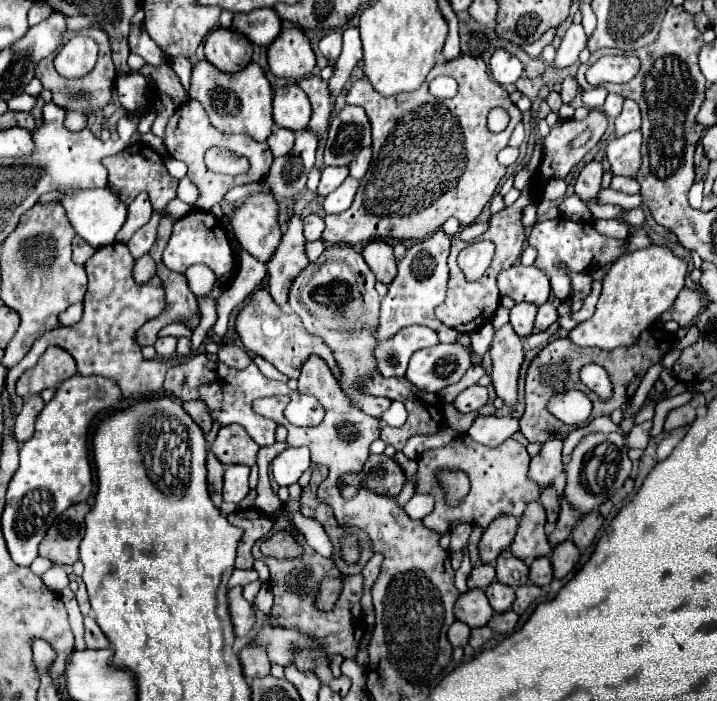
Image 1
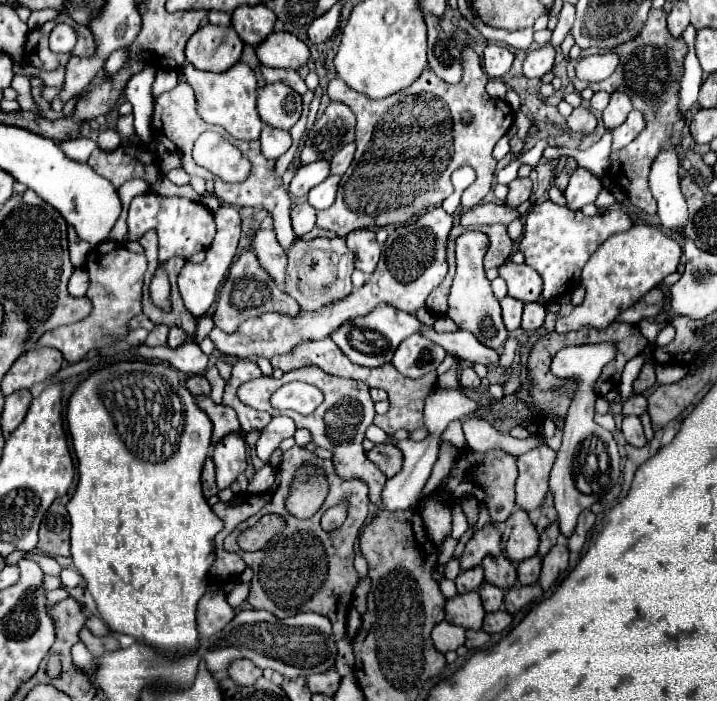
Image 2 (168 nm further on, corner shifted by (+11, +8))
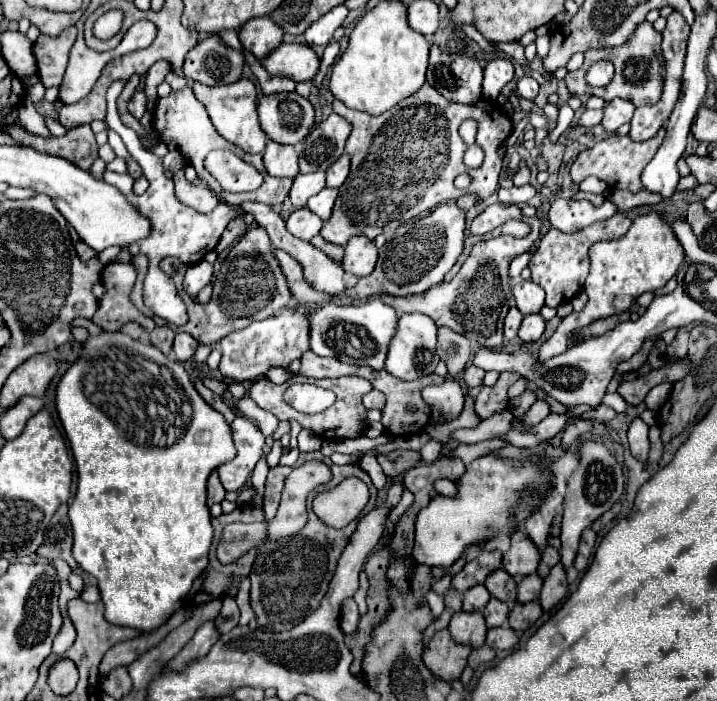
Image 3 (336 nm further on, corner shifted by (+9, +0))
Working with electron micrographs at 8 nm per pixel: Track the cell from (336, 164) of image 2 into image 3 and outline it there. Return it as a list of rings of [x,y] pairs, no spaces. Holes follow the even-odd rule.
[[[344,153],[334,165],[328,167],[328,171],[326,171],[326,187],[340,187],[348,177],[348,169],[350,169],[350,157]]]

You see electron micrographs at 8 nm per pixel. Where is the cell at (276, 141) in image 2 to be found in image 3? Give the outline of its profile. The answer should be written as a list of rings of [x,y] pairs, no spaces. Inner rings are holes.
[[[268,141],[264,151],[264,167],[272,177],[290,177],[298,175],[298,157],[296,149],[290,145],[278,145]]]

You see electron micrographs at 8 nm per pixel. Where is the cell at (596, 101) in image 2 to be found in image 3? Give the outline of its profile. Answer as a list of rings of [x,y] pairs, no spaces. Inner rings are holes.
[[[586,109],[586,111],[582,111],[582,115],[580,115],[580,119],[576,121],[576,125],[578,125],[578,127],[594,127],[594,125],[598,125],[600,121],[602,121],[602,109],[596,109],[596,111]]]

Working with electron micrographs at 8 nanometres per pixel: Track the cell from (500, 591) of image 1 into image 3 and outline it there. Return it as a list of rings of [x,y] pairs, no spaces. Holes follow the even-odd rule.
[[[490,599],[488,605],[482,609],[482,615],[486,619],[486,627],[488,629],[504,625],[504,621],[508,619],[508,613],[510,613],[508,605],[502,603],[502,601],[498,601],[498,599]]]

